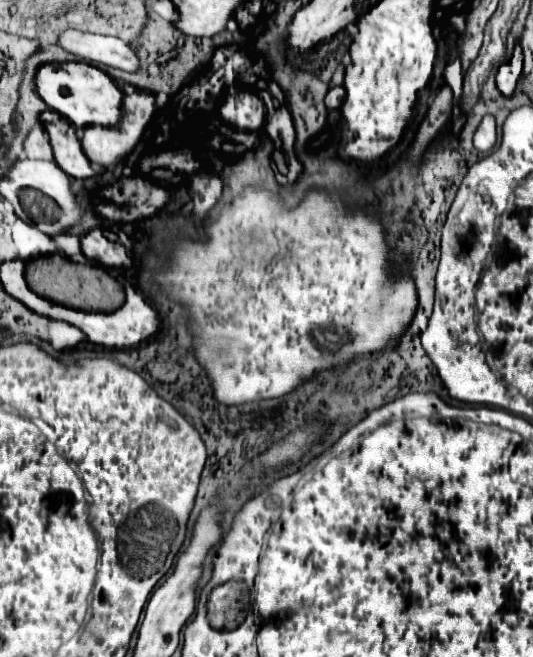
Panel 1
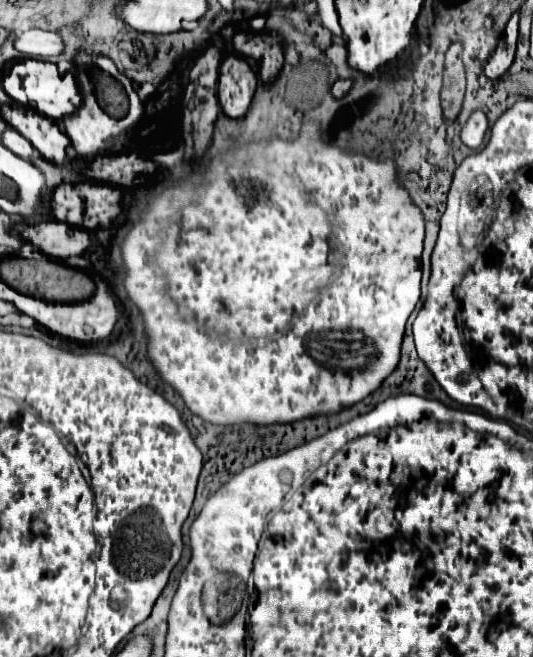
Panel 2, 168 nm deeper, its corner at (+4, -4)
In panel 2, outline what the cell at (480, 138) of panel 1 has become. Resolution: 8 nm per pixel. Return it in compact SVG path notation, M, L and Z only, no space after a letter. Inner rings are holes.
M474 112L470 116L470 120L466 122L466 126L462 128L462 142L468 146L468 148L480 148L482 142L484 142L484 136L488 132L488 118L484 112Z

